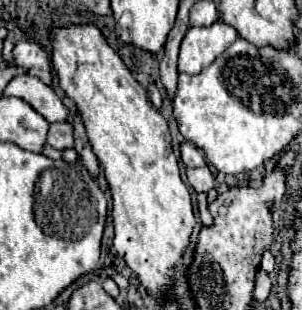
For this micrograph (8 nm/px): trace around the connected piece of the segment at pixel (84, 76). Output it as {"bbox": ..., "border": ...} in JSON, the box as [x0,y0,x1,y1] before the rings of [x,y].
{"bbox":[49,24,195,294],"border":[[[69,24],[53,26],[49,32],[53,46],[51,62],[63,92],[77,104],[77,112],[87,128],[89,142],[97,154],[101,166],[105,166],[105,176],[111,190],[111,216],[115,224],[115,248],[117,254],[127,262],[127,266],[139,276],[141,284],[149,294],[163,294],[173,278],[173,268],[177,266],[185,246],[189,244],[191,230],[195,226],[191,194],[181,180],[179,162],[171,148],[171,136],[167,120],[149,102],[147,90],[133,78],[131,70],[119,58],[119,54],[107,44],[105,36],[95,24]]]}

